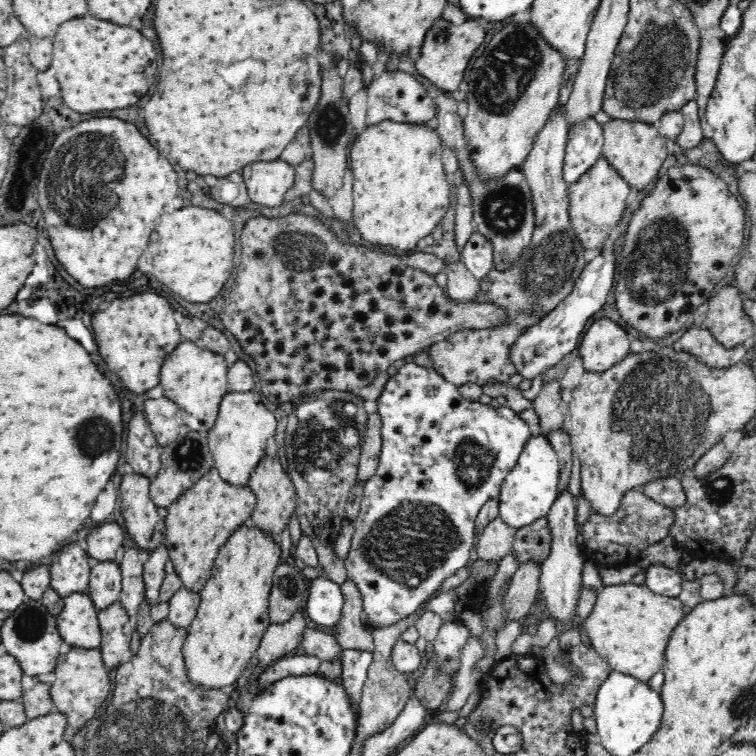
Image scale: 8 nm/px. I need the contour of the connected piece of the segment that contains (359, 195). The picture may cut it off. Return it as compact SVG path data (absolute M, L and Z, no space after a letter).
M382 120L378 124L368 126L363 134L358 135L354 145L350 148L350 169L353 174L353 221L355 227L360 232L363 240L368 240L372 244L379 244L380 246L391 246L394 250L412 250L418 244L420 238L432 234L432 230L439 226L444 214L448 212L448 206L450 206L450 184L446 180L446 172L444 172L444 166L442 166L441 152L442 152L442 140L437 134L435 127L424 126L423 124L404 124L403 122L394 122L393 120Z

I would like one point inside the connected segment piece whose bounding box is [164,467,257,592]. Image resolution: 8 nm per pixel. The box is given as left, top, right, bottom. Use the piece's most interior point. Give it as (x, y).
(199, 523)

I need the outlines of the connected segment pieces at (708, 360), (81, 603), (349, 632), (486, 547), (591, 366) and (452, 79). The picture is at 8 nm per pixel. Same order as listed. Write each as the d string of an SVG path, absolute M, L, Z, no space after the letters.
M699 326L687 329L676 346L695 356L702 364L710 368L728 368L748 358L748 350L744 349L742 344L734 348L726 348L708 329L702 329Z
M87 593L63 597L62 612L56 616L60 636L74 648L98 649L101 628L97 608Z
M348 578L341 584L340 589L344 595L343 616L332 636L342 645L342 650L360 649L373 652L373 638L363 627L365 622L360 589L356 589L356 583Z
M497 517L478 534L478 543L474 548L474 557L486 562L500 561L510 554L517 530Z
M610 319L595 320L580 342L579 356L584 370L604 372L630 353L626 330Z
M439 19L428 30L421 44L421 54L415 62L418 73L426 76L430 82L434 82L435 86L445 91L458 89L460 82L466 80L466 74L470 69L468 63L474 52L485 42L484 34L486 34L484 28L474 19L469 19L460 26L456 26L450 20Z

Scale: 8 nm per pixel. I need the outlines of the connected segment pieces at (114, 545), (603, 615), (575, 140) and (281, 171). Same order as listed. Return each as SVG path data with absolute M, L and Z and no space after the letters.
M106 522L94 528L88 536L88 554L99 561L114 561L116 551L123 547L124 530L115 522Z
M646 584L604 585L597 592L594 608L584 620L583 627L591 646L610 665L612 671L648 681L662 669L672 632L685 616L679 597L659 595Z
M586 118L582 124L568 129L562 177L569 185L586 174L602 156L604 138L603 126L594 118Z
M284 160L256 162L242 172L250 200L262 206L276 208L284 202L284 194L292 188L295 168Z

